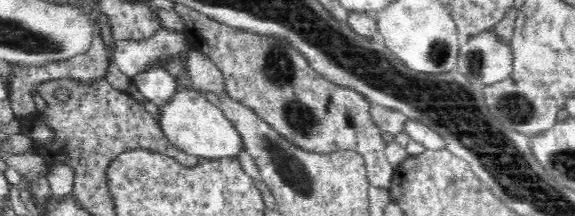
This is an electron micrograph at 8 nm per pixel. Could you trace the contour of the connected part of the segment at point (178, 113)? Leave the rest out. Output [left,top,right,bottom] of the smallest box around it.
[159,87,245,161]

